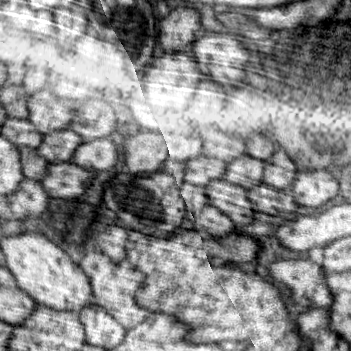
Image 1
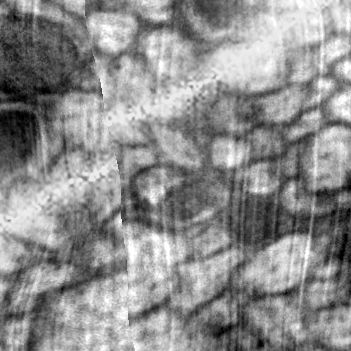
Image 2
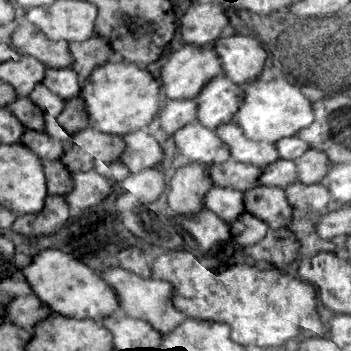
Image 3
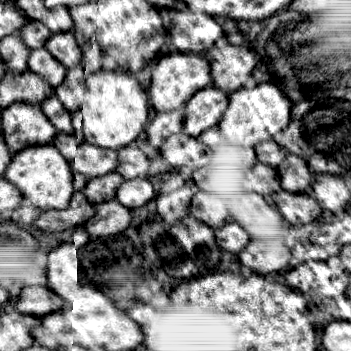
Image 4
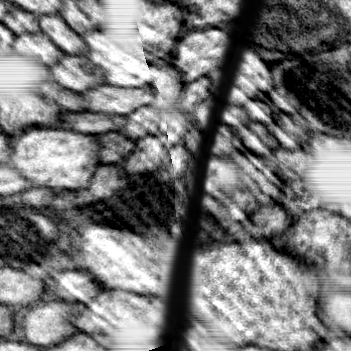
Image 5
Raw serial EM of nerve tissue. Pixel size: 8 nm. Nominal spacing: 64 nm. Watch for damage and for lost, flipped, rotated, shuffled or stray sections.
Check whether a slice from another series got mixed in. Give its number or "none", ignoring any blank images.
none

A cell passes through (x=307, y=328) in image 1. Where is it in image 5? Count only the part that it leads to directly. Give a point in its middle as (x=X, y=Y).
(x=347, y=313)

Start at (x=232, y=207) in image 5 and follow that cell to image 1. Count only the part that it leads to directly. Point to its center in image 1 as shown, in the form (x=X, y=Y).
(x=208, y=222)

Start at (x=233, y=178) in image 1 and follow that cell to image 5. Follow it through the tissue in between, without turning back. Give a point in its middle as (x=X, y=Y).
(x=261, y=137)

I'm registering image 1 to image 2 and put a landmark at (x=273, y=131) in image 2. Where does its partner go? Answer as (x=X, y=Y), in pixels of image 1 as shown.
(x=61, y=138)

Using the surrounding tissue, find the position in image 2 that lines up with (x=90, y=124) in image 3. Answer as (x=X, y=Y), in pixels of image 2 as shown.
(x=277, y=82)

